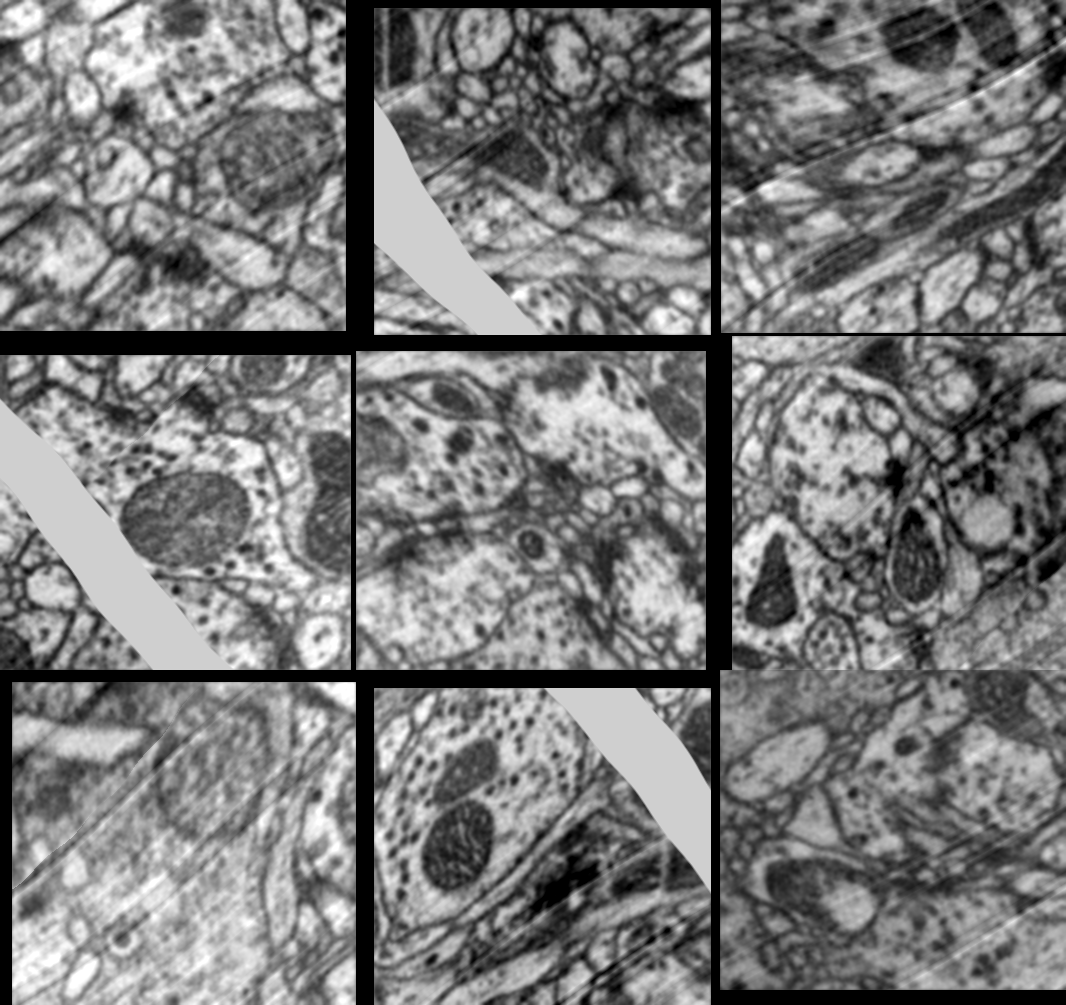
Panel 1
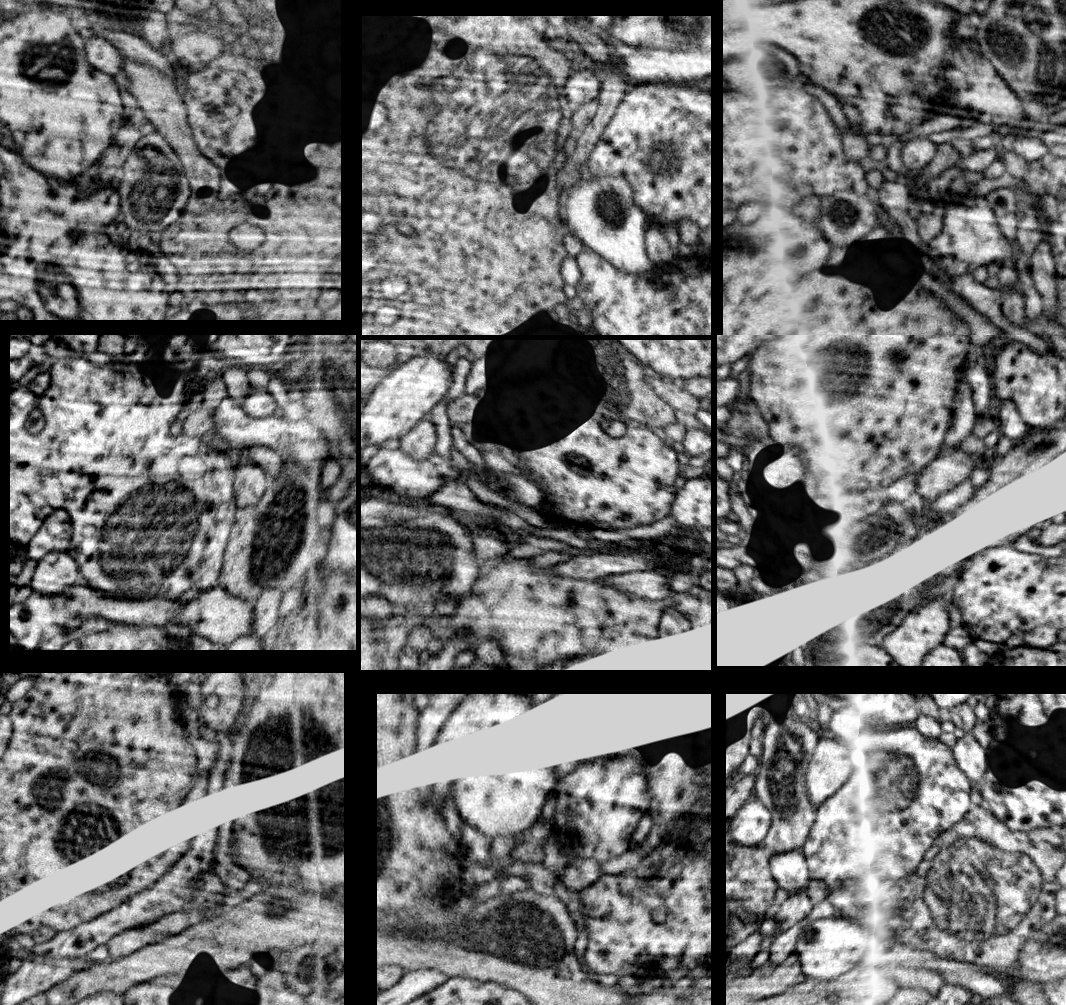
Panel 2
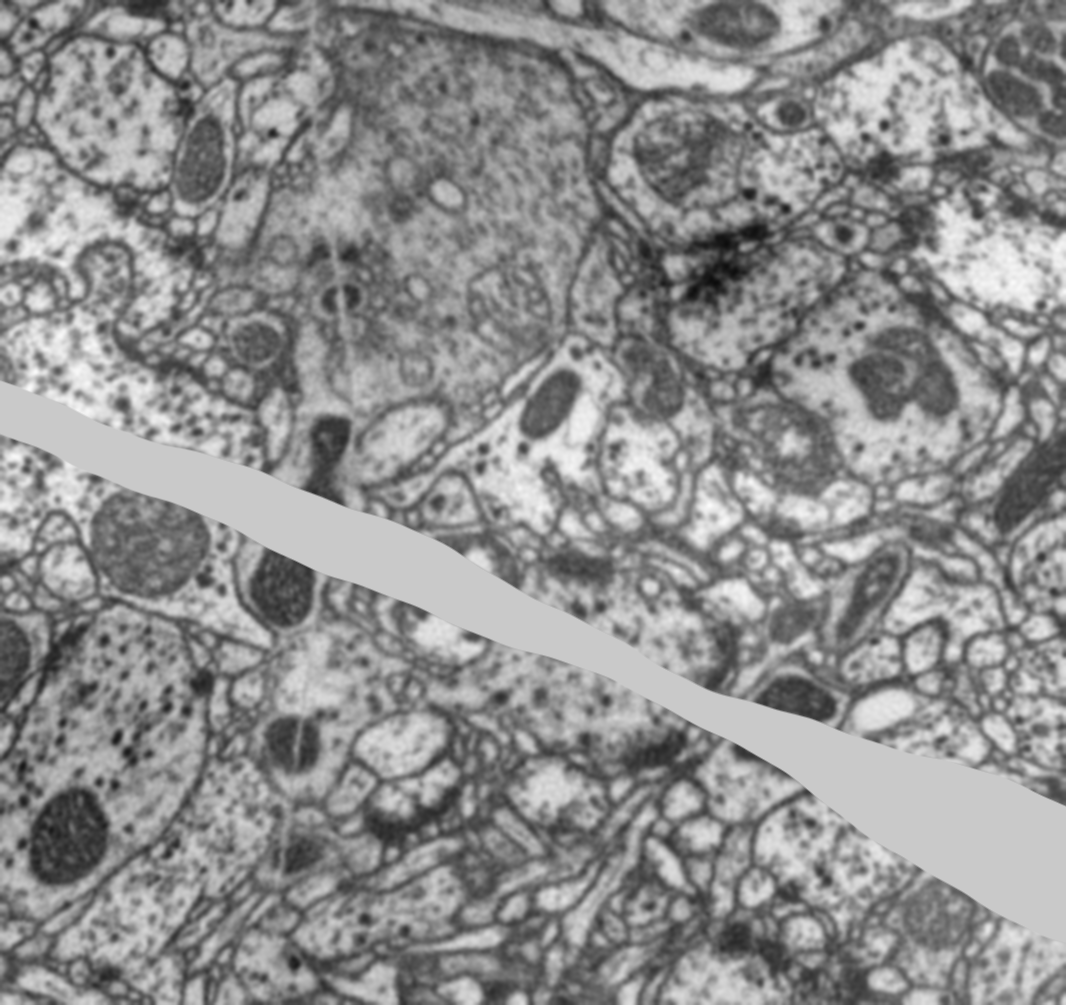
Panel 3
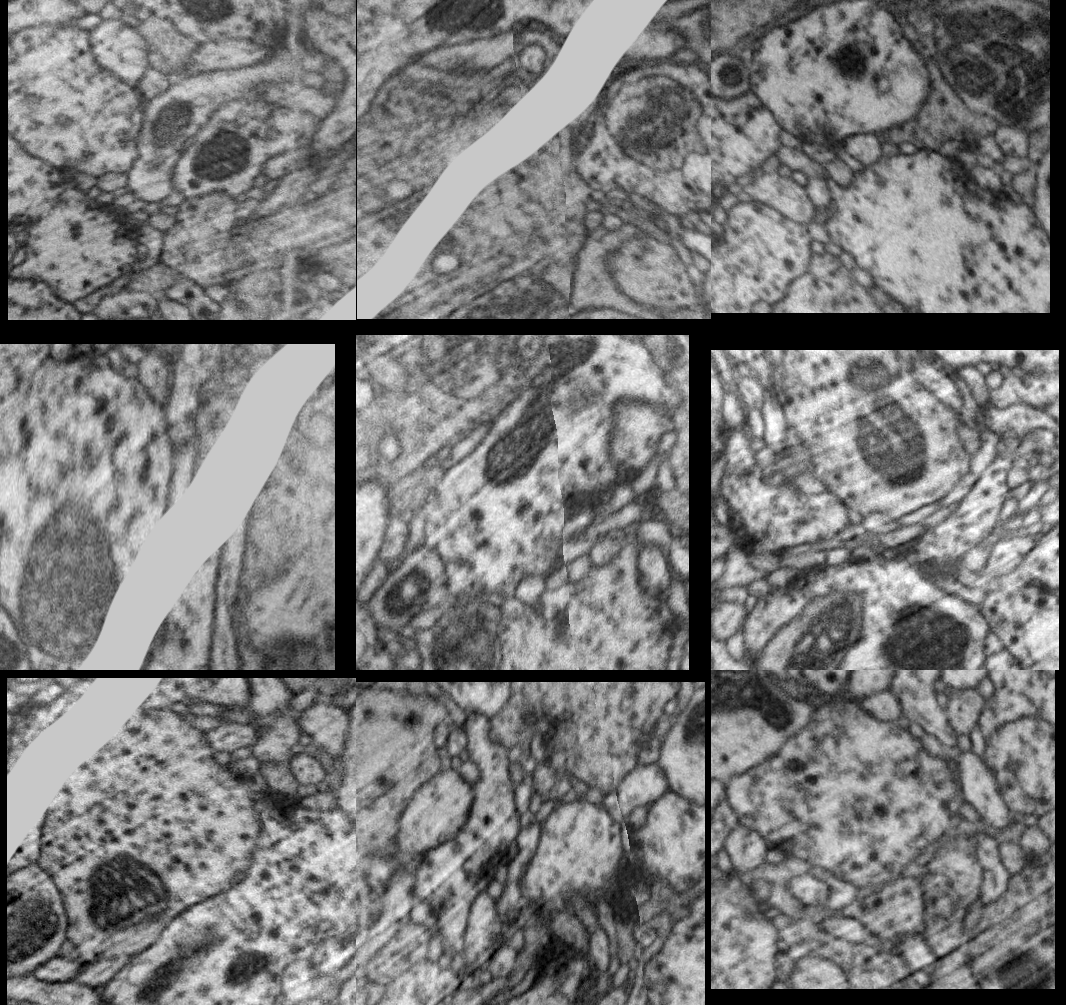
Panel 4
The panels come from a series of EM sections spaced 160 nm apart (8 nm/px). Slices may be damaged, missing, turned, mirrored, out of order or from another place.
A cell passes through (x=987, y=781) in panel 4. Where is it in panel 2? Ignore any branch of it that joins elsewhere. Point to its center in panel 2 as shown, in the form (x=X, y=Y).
(x=971, y=756)

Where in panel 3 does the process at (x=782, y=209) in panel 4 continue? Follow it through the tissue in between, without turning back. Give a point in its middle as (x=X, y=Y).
(x=850, y=237)

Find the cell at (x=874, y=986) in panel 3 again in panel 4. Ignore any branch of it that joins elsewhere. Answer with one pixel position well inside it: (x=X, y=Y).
(x=919, y=954)

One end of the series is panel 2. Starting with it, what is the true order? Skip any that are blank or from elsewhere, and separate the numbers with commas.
2, 1, 3, 4

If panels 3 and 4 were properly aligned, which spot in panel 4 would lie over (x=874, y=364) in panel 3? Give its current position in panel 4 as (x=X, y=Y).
(x=872, y=397)

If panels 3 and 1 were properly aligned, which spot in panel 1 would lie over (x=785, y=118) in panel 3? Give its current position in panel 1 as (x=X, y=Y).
(x=442, y=405)

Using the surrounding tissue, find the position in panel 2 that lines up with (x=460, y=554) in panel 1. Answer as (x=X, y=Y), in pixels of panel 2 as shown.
(x=746, y=261)

